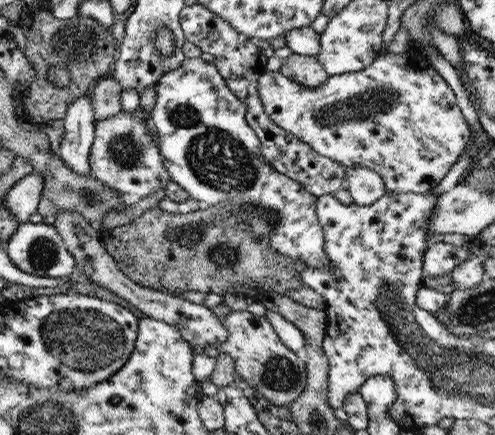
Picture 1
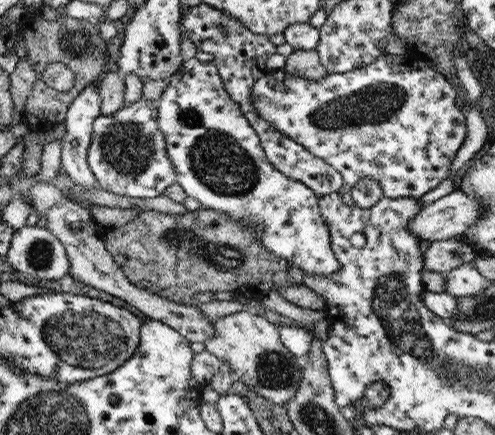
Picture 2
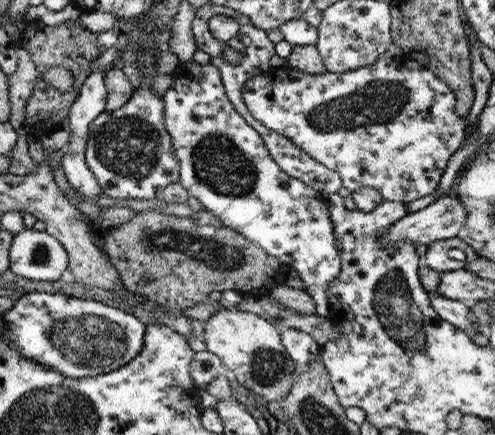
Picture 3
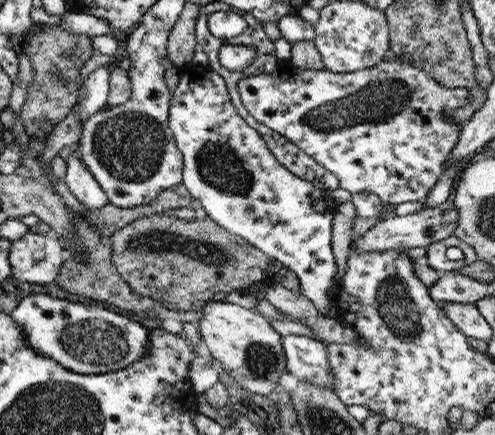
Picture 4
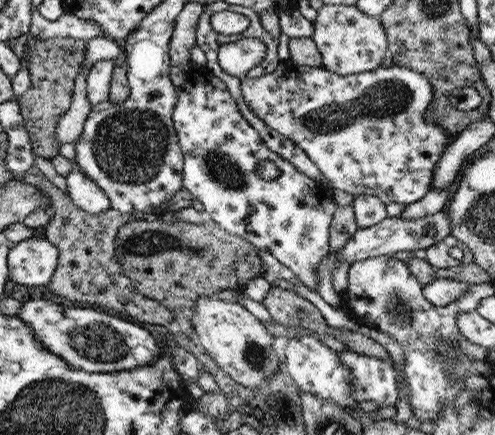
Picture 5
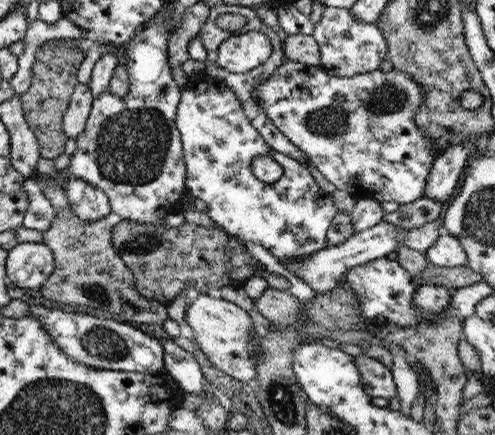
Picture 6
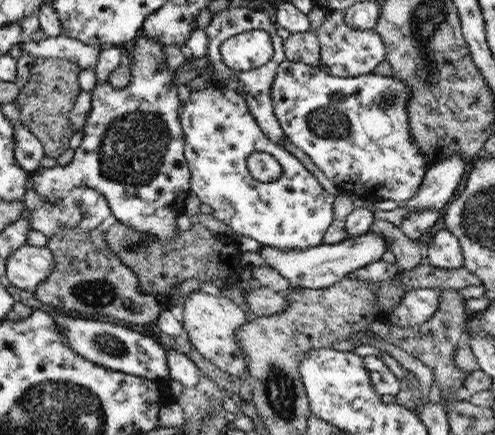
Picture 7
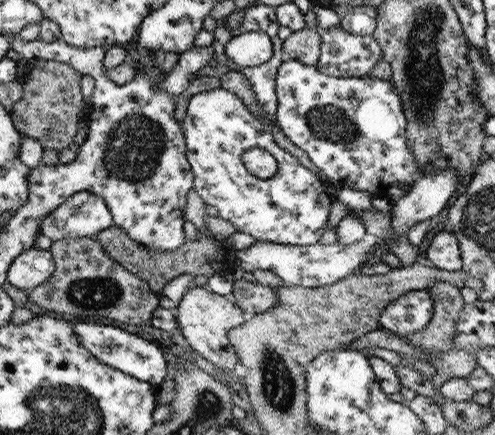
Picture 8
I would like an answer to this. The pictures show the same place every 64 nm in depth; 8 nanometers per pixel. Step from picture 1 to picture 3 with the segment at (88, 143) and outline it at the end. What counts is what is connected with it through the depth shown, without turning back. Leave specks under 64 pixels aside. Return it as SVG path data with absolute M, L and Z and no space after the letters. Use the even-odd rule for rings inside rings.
M105 70L91 72L85 80L85 84L82 86L80 94L74 101L74 105L70 107L69 116L66 120L68 126L70 126L70 130L72 130L72 135L70 135L69 142L64 147L64 157L61 160L61 168L65 173L68 183L70 183L70 187L86 200L93 203L98 200L98 197L101 196L103 192L97 184L96 178L92 175L90 169L88 169L85 161L85 152L90 124L92 124L92 120L95 120L102 112L105 112L104 108L108 96L105 85L105 73Z

